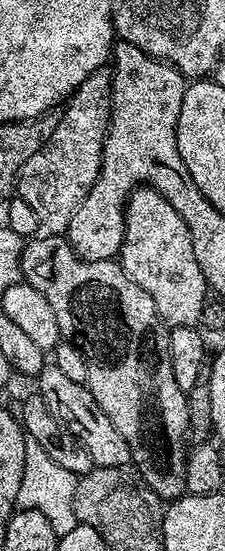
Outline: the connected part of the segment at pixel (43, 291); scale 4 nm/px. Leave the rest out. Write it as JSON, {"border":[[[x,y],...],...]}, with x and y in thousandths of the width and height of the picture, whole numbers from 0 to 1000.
{"border":[[[173,426],[124,436],[89,466],[98,508],[142,517],[236,557],[253,586],[293,617],[369,642],[391,668],[382,702],[467,746],[484,768],[538,782],[538,797],[582,820],[596,857],[711,906],[791,906],[831,886],[831,824],[840,820],[840,739],[827,711],[769,688],[751,659],[751,597],[707,577],[662,535],[551,492],[524,472],[369,474],[316,454],[311,437],[262,426]]]}

